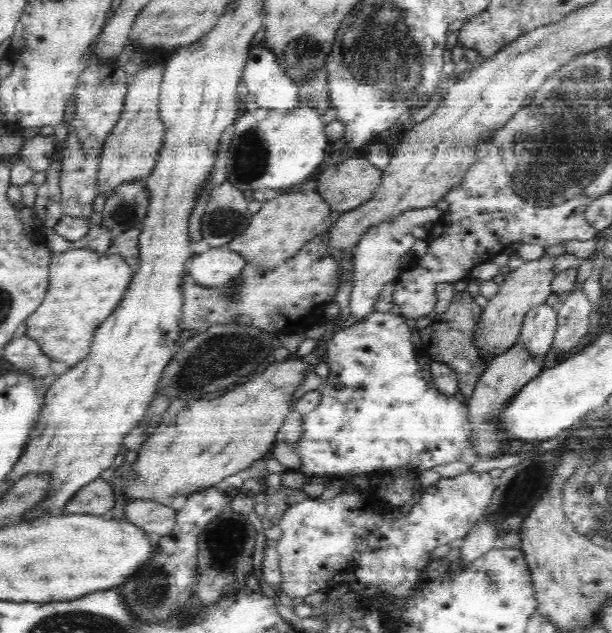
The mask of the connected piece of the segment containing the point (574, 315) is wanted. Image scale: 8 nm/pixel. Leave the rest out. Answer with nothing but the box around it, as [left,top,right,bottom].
[554,288,591,354]

